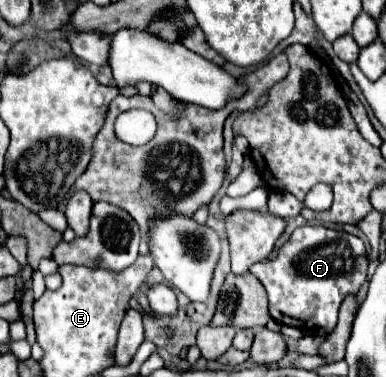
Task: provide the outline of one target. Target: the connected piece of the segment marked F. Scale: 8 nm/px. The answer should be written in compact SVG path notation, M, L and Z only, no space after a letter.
M300 226L292 232L290 240L280 248L274 260L254 264L250 272L264 284L268 292L268 302L270 302L270 316L276 322L302 328L302 330L324 328L326 334L330 334L338 324L338 310L342 300L350 294L358 294L362 284L366 282L368 254L366 254L364 242L352 234L336 232L324 226Z

